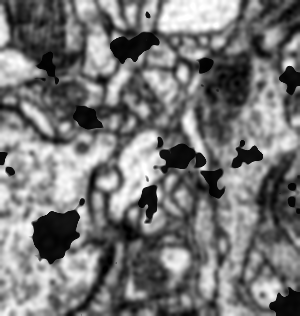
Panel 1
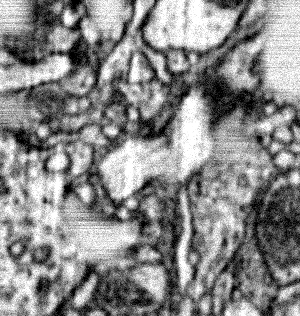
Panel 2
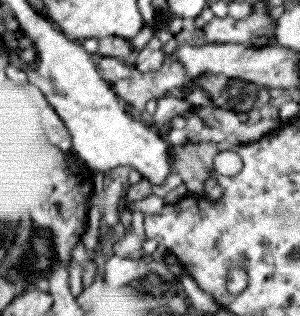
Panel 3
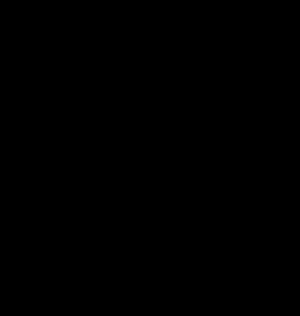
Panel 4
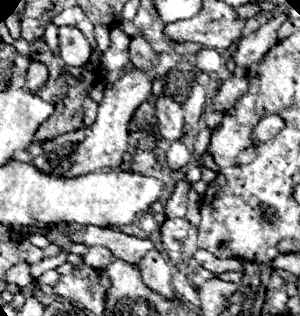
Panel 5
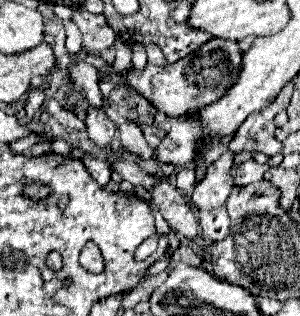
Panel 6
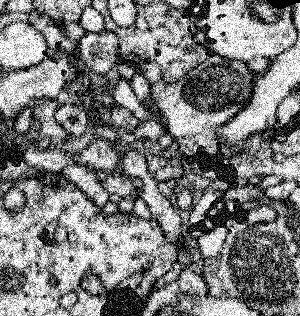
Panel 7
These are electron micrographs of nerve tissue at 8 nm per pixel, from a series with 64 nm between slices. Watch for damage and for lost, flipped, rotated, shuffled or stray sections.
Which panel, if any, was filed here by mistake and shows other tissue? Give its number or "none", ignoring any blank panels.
none

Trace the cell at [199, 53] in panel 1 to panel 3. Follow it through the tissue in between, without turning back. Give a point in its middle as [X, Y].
[115, 47]

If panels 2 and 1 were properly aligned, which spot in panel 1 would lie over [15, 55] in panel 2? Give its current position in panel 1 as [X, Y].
[31, 49]

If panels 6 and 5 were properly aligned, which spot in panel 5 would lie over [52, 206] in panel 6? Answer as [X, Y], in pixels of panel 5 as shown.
[264, 151]

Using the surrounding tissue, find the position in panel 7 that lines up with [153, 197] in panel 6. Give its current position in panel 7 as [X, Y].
[151, 218]

